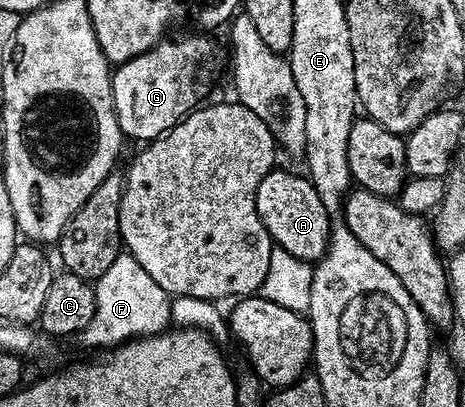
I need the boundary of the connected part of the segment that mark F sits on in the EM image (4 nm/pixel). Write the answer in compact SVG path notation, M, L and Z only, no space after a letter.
M127 251L118 254L108 270L94 282L96 310L76 340L86 348L111 348L140 336L158 335L171 323L171 296Z

